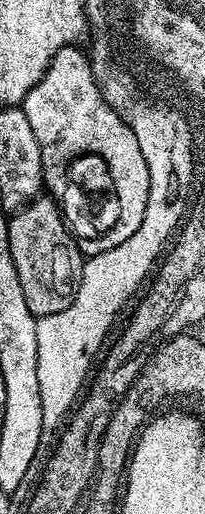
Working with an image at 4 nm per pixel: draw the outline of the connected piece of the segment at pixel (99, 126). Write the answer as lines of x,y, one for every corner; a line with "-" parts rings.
80,46
65,47
63,53
63,81
44,83
41,79
31,93
27,93
23,108
27,117
29,134
42,159
43,184
48,196
58,203
77,201
83,203
89,183
117,183
117,171
148,171
141,156
139,142
128,122
111,109
101,95
102,88
89,72
89,56

